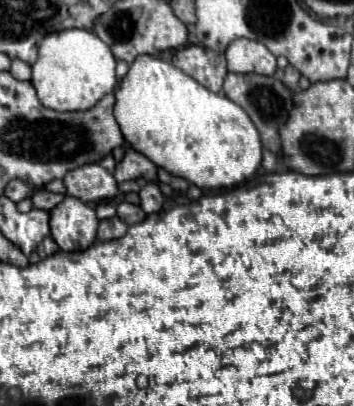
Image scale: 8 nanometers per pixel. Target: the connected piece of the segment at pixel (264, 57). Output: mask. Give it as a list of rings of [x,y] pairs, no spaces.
[[[237,38],[235,42],[231,42],[231,46],[227,46],[225,50],[225,58],[229,72],[239,72],[239,74],[255,72],[255,74],[273,76],[277,68],[275,56],[261,42],[247,38]]]

